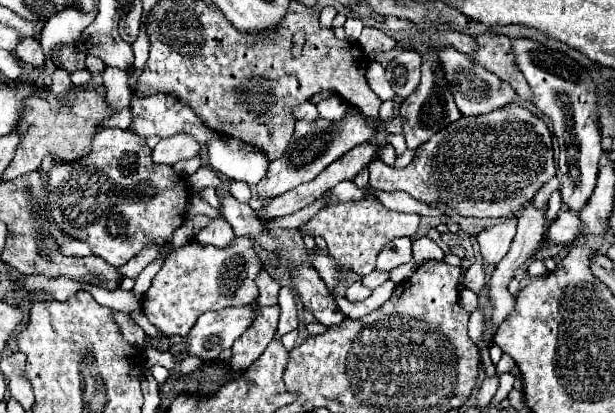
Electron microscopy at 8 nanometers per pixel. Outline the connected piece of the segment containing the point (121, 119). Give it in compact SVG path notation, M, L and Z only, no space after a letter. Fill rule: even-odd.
M124 108L117 116L113 116L110 119L103 121L102 126L104 128L121 128L126 130L131 124L131 112L129 108Z

